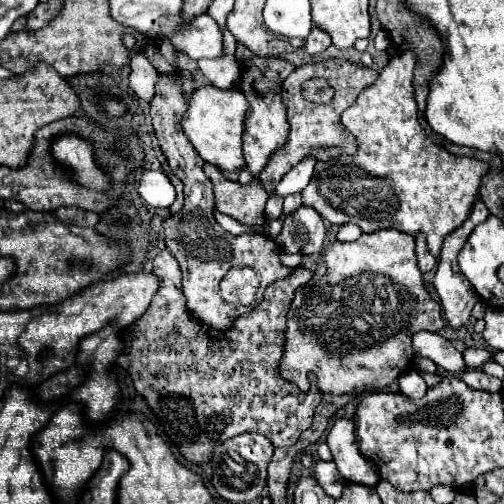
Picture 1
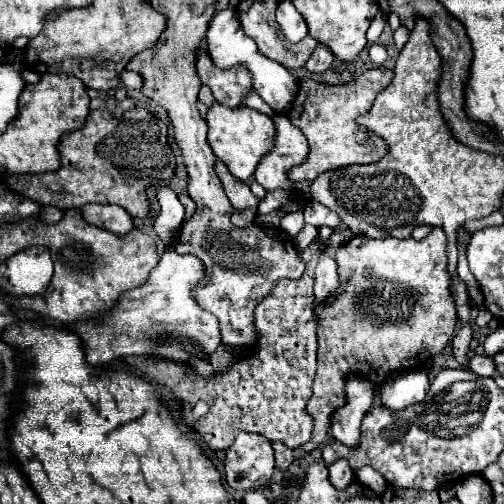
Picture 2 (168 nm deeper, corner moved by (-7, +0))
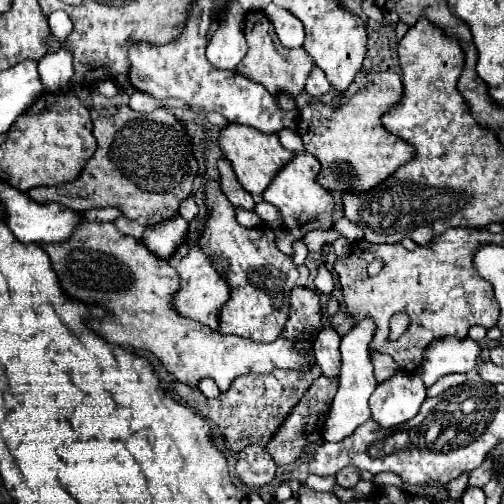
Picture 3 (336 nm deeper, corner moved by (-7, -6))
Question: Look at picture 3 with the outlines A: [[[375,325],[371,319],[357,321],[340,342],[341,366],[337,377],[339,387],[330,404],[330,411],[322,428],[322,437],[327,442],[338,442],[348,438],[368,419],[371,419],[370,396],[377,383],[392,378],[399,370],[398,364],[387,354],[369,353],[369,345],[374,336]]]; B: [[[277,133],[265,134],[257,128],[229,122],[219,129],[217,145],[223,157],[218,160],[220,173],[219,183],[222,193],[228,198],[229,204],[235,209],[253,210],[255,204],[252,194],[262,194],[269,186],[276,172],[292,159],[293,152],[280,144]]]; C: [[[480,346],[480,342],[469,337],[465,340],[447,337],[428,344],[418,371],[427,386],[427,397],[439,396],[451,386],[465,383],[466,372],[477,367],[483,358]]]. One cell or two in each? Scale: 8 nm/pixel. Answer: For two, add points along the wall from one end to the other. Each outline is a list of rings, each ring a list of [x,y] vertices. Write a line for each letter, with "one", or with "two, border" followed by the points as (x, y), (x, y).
A: two, border (371, 353), (372, 372), (377, 382)
B: two, border (223, 157), (231, 166), (234, 177), (251, 194)
C: two, border (465, 373), (446, 373), (427, 387)

